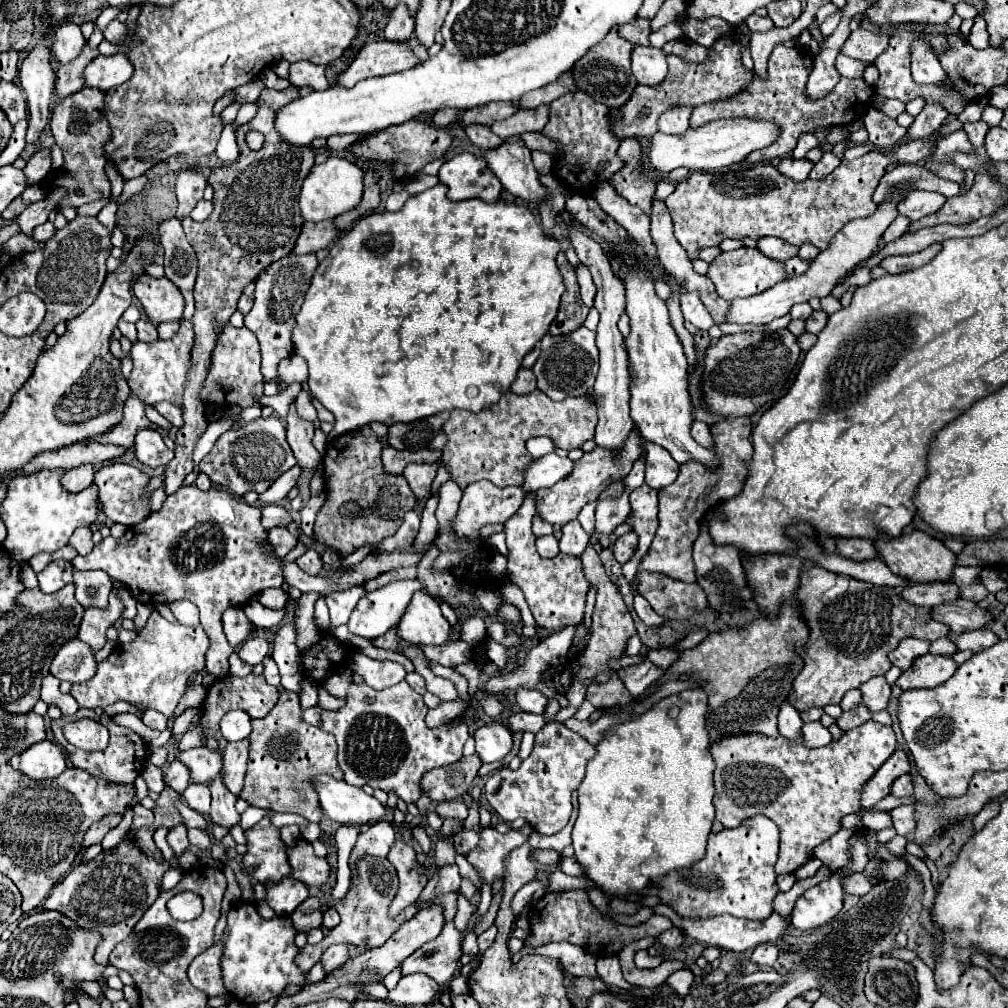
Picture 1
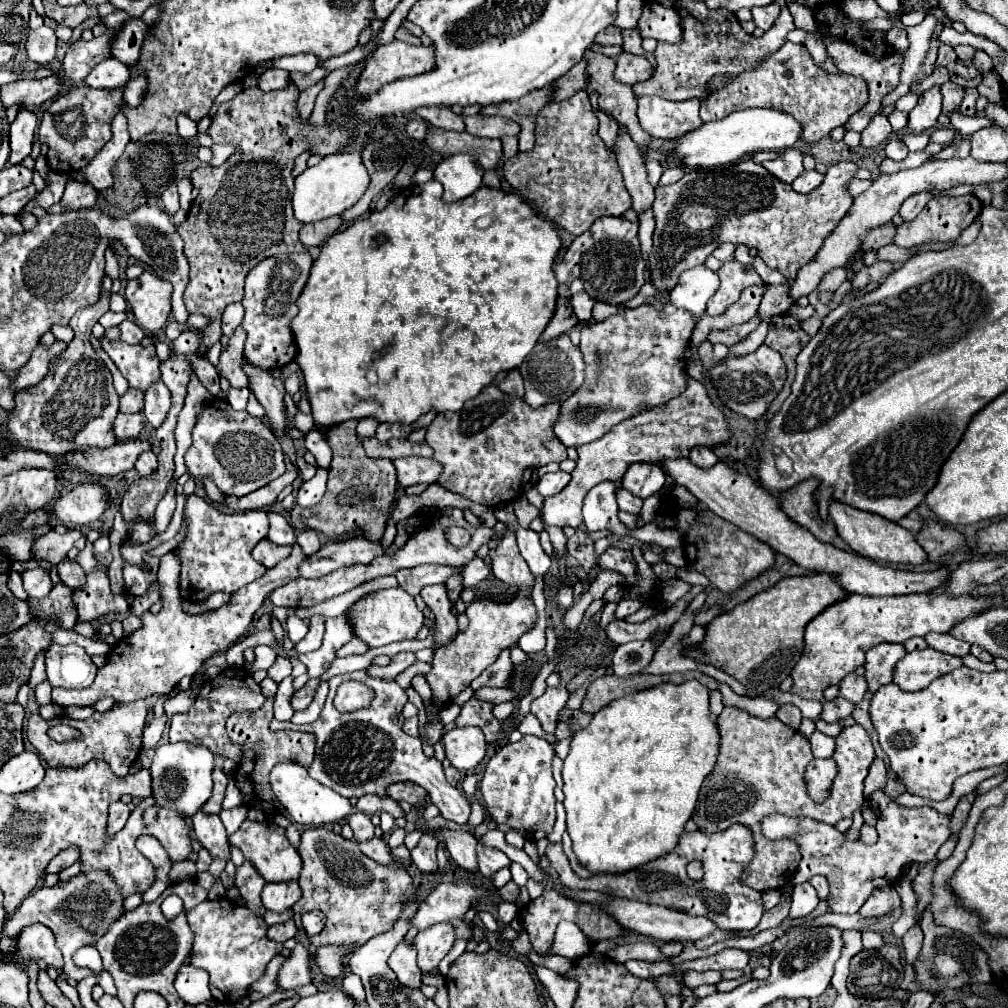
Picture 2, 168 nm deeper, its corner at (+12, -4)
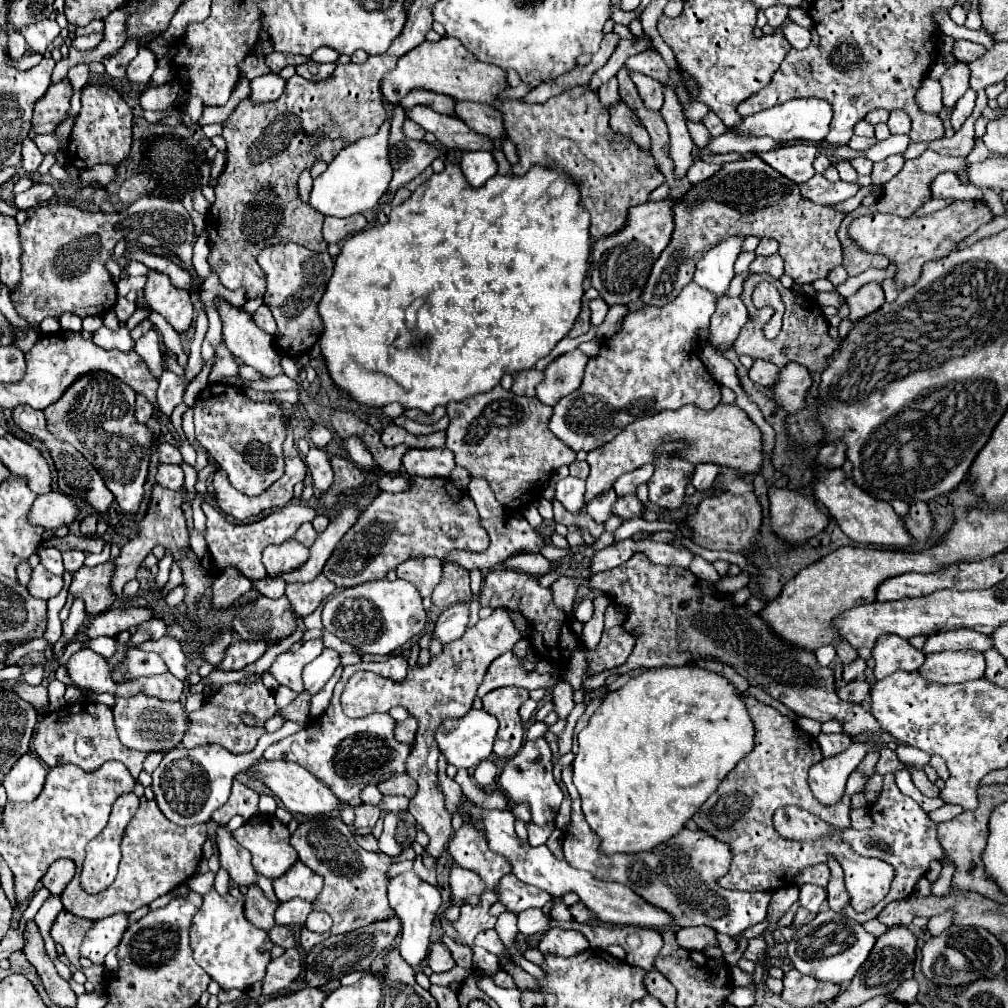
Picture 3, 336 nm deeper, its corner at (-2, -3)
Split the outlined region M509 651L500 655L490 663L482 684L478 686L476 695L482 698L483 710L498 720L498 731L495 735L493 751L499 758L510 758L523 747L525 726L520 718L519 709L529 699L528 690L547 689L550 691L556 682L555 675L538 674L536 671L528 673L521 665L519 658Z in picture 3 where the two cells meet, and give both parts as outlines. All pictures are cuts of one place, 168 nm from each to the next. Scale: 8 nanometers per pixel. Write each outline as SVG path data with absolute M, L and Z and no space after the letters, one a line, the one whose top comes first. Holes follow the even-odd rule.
M509 651L500 655L490 663L482 684L478 686L476 695L484 697L494 689L514 686L532 691L533 689L547 689L550 691L556 682L555 675L538 674L536 671L528 673L521 665L519 658Z
M507 686L482 698L483 710L498 720L493 751L499 758L510 758L523 747L525 726L520 718L519 709L529 699L528 690L522 687Z

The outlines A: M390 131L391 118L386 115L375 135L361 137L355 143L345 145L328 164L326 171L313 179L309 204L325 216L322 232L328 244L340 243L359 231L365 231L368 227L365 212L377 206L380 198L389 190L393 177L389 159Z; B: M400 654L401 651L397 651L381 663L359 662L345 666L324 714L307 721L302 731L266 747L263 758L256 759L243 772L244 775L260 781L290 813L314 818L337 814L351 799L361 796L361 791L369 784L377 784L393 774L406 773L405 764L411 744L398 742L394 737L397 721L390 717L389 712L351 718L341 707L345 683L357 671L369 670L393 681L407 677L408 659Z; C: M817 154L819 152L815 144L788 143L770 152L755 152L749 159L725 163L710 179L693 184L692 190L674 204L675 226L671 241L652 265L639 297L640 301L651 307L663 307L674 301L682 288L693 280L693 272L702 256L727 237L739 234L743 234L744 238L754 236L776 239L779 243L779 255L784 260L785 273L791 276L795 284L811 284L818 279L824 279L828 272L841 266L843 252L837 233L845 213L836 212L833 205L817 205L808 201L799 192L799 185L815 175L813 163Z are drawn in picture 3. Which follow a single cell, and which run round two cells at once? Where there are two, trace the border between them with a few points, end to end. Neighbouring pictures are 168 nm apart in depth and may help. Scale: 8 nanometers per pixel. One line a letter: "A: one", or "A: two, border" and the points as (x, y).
A: two, border (364, 214), (356, 213), (345, 217), (325, 216)
B: two, border (263, 758), (297, 762), (319, 778), (341, 802), (345, 803)
C: two, border (754, 155), (757, 155), (798, 185)

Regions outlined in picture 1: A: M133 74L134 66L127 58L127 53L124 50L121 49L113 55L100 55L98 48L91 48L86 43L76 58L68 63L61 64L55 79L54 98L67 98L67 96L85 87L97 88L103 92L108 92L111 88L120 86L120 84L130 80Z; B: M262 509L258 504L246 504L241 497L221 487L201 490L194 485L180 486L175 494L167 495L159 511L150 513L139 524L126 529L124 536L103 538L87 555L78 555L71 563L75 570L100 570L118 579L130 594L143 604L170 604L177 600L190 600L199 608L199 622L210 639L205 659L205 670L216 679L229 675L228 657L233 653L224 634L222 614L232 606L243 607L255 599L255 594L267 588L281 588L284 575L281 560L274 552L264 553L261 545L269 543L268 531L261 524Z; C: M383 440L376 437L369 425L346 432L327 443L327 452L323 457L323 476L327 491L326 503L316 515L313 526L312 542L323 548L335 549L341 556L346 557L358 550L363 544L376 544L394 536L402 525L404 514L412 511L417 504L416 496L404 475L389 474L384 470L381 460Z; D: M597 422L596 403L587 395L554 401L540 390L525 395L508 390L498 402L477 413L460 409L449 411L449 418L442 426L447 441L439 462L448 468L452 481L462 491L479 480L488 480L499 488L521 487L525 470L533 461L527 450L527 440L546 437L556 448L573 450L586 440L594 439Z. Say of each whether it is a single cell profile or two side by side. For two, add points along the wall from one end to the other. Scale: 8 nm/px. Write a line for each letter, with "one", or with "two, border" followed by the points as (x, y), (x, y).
A: two, border (101, 55), (97, 55), (83, 69), (83, 78), (86, 86)
B: one
C: one
D: one

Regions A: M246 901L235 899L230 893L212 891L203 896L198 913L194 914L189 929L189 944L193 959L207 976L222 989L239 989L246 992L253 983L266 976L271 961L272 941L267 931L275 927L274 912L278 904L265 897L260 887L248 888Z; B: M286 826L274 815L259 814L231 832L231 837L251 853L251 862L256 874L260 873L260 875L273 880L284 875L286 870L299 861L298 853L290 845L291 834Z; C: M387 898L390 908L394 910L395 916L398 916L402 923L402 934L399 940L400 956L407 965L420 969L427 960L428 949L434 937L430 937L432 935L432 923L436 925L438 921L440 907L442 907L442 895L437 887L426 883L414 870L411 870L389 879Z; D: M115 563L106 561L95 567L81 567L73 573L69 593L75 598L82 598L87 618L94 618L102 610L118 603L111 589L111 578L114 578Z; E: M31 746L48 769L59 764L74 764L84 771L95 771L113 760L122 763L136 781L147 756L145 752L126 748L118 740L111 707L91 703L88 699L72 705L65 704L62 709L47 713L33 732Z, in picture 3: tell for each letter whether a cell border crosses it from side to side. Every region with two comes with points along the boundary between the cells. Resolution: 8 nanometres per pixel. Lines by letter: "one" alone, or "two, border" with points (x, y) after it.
A: two, border (243, 903), (245, 918), (251, 924), (266, 932)
B: one
C: one
D: one
E: one

